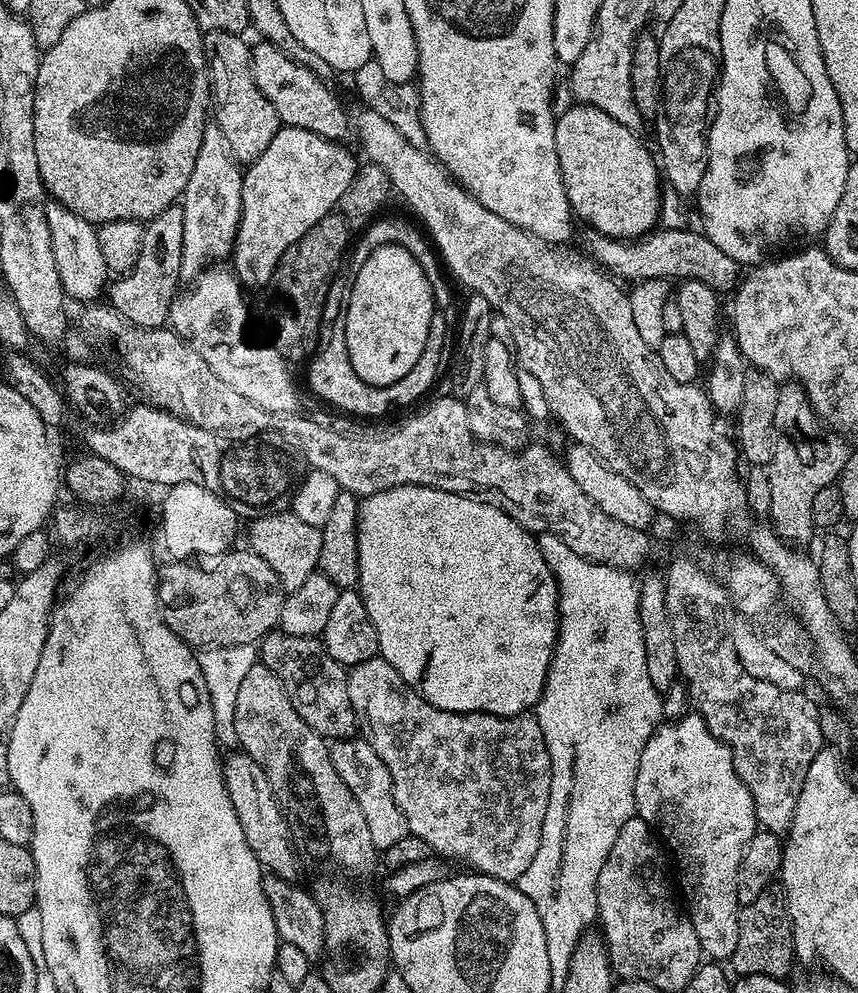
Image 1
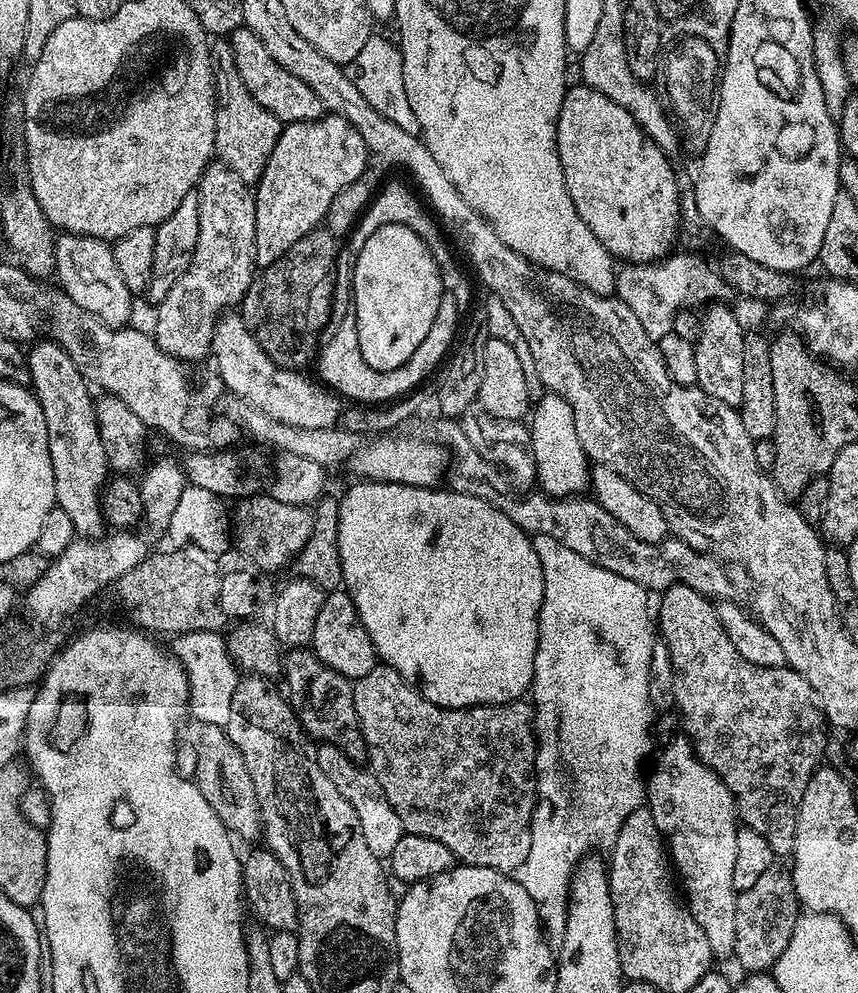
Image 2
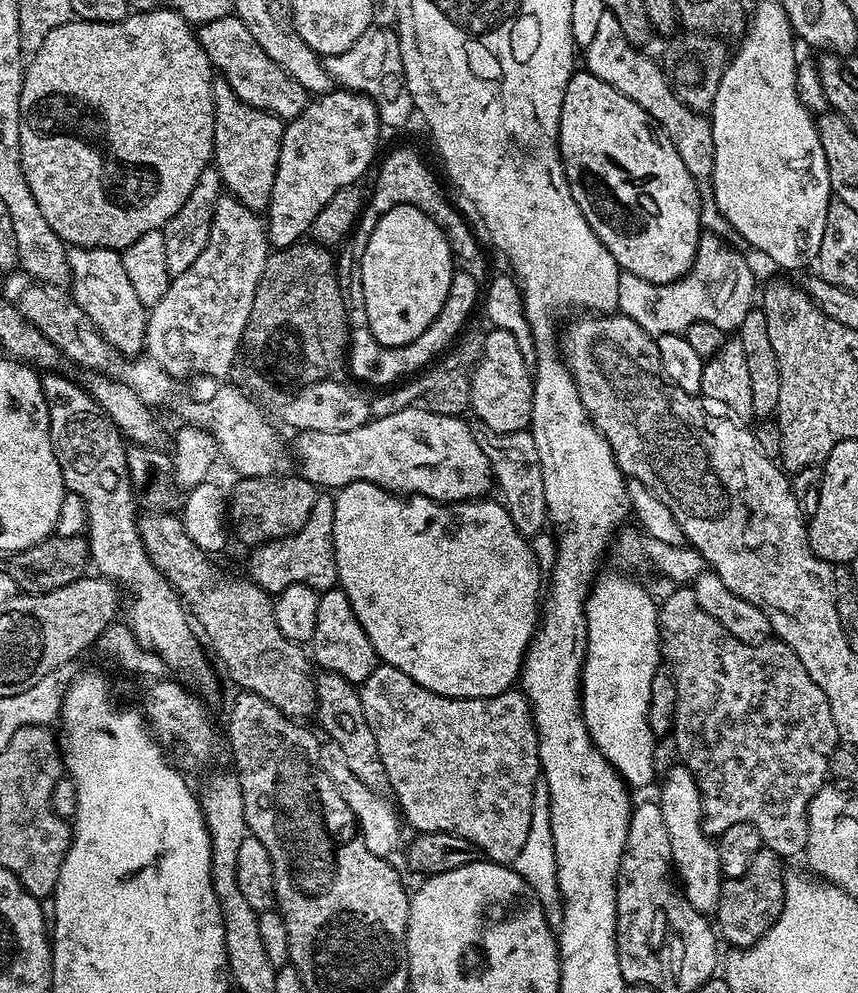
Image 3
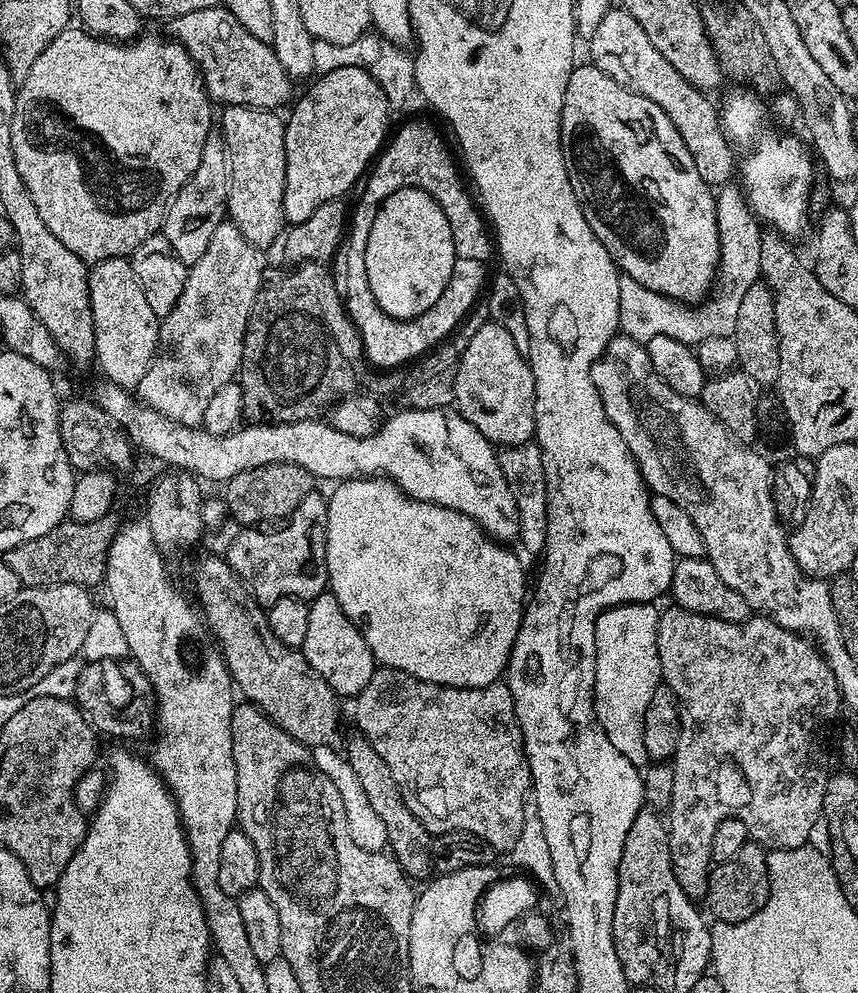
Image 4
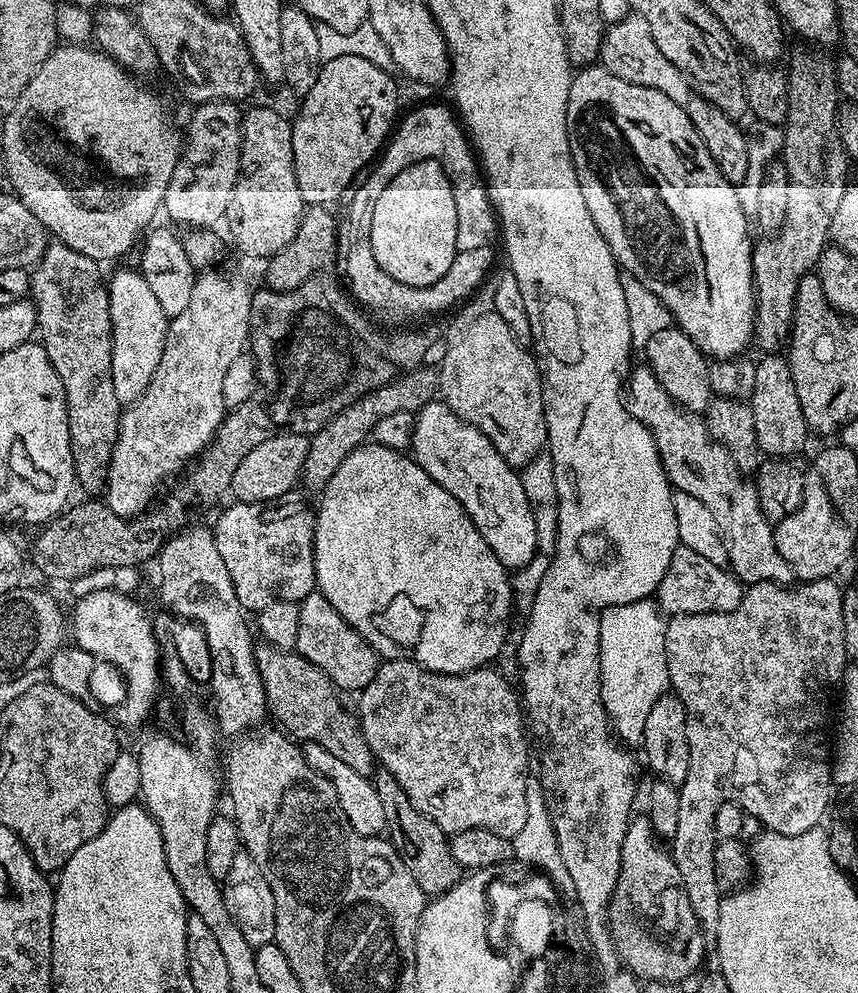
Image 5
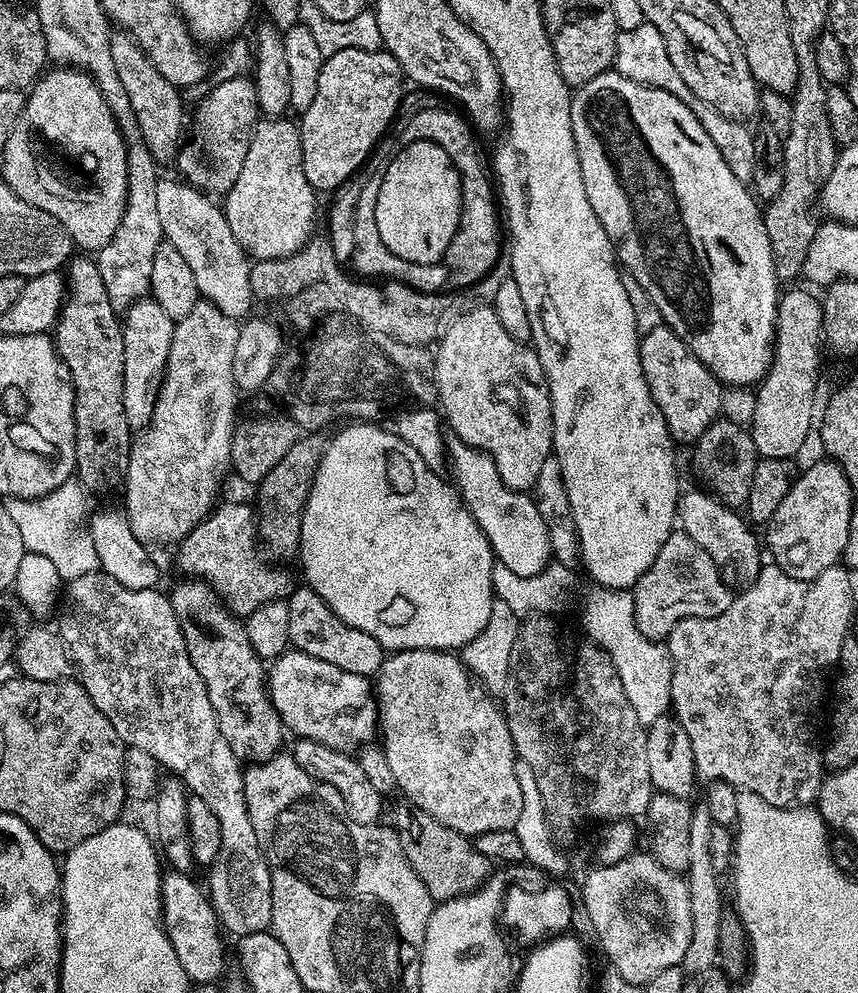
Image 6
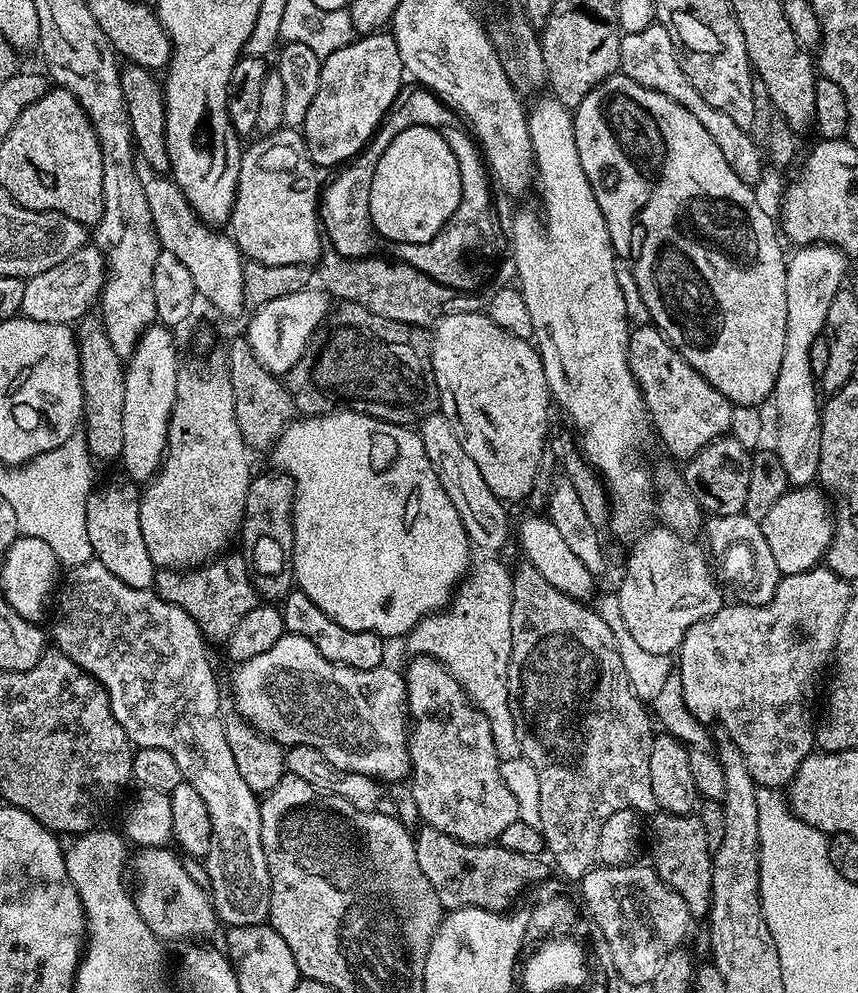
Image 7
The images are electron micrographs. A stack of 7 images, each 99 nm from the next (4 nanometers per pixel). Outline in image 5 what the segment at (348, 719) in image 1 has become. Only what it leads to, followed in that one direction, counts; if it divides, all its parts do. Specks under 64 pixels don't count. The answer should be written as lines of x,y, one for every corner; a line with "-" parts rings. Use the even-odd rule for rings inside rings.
383,770
377,771
374,783
386,818
400,827
398,851
406,870
410,870
410,878
414,878
414,882
418,882
425,897
435,898
442,895
443,892
449,892
462,878
461,866
452,853
449,833
440,829
431,818
423,816
412,805
406,790
402,790
402,786
398,786
394,774

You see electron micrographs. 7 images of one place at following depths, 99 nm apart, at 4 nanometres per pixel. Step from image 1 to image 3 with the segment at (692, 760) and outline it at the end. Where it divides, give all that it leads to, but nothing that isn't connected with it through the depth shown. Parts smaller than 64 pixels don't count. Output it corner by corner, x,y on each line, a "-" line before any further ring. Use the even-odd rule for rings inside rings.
673,766
663,777
658,803
662,818
666,822
666,834
670,834
670,850
675,875
682,885
685,898
694,906
694,910
705,914
715,913
720,905
720,850
717,841
704,830
700,811
700,791
696,779
687,768
-
680,875
680,876
679,876
-
684,883
684,884
683,884

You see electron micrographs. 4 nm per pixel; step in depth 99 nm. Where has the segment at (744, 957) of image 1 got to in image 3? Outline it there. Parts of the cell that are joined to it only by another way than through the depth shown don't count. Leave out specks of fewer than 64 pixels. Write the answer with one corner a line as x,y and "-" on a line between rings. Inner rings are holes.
760,847
758,854
754,856
754,862
750,862
750,866
746,870
746,874
742,874
733,880
725,879
720,886
720,905
716,907
714,913
715,923
718,925
719,935
733,949
749,948
751,944
758,943
764,935
772,929
772,924
778,917
784,905
784,882
786,879
786,871
782,865
781,857
777,856
766,847

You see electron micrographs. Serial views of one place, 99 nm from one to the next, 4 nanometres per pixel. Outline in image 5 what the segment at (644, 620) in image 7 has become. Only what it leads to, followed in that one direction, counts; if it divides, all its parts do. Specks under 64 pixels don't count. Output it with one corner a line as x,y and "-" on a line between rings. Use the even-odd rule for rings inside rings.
683,546
674,550
670,566
662,582
654,589
654,600
661,613
669,617
682,614
702,614
703,612
729,612
742,602
745,585
741,584
727,567
720,567

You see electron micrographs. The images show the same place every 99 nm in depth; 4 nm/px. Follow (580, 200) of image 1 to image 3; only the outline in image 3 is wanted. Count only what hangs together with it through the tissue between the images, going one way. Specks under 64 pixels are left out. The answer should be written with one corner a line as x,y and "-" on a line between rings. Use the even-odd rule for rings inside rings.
573,71
570,82
566,86
560,115
560,161
564,163
566,182
570,186
570,194
574,194
574,202
578,202
578,210
582,210
586,222
590,222
590,230
594,230
602,246
606,246
606,250
614,254
614,262
618,262
621,272
629,272
648,282
666,284
683,278
691,270
702,233
700,225
702,196
696,193
698,181
690,174
690,170
686,170
686,162
682,162
678,150
674,150
674,142
670,142
670,138
657,126
656,121
650,118
650,114
646,114
646,110
638,106
638,102
614,90
614,86
602,82
602,78
598,78
593,72

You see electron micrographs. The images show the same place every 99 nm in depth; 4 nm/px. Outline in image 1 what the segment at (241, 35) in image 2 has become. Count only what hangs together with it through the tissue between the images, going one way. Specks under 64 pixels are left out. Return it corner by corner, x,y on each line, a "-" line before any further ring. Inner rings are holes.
260,42
252,48
252,73
254,74
254,82
258,82
258,90
262,90
262,94
266,94
268,101
274,106
274,110
278,110
278,118
281,125
289,128
305,128
314,134
318,134
327,140
337,142
343,141
344,135
350,132
350,112
344,109
342,101
336,97
336,92
332,88
324,85
325,81
316,73
311,72
306,66
296,64
292,59
283,52
278,46
267,42

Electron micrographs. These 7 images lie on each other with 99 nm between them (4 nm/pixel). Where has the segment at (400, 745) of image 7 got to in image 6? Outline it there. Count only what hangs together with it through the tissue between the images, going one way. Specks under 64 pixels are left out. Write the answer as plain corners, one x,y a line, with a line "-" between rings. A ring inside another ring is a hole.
289,650
271,661
266,672
266,687
268,699
280,715
280,721
284,723
285,729
291,735
293,732
293,737
322,742
322,746
330,746
330,750
349,754
371,745
375,741
372,739
377,739
380,710
376,706
373,681
367,676
350,674
344,670
338,670
336,666
330,666
328,662
310,658
305,652

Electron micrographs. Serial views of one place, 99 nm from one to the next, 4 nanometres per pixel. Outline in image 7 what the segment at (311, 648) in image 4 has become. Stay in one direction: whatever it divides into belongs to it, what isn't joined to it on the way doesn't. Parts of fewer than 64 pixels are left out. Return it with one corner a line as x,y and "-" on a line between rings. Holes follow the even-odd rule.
299,590
289,592
282,601
282,611
284,613
284,631
308,638
318,650
318,654
322,654
322,658
354,670
374,670
385,663
385,637
373,632
346,630
346,626
338,626
338,622
334,622
334,618
322,614
322,610
318,610
318,606
314,606
314,602
310,602
310,598
306,598
304,592

